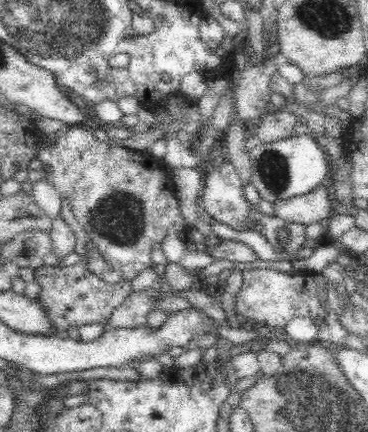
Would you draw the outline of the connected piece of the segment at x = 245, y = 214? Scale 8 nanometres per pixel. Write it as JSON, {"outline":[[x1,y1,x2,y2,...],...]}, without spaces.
{"outline":[[229,161,224,162,220,166,215,166,214,169,206,175,204,190,201,192,201,195,204,209,213,217,215,221,224,223,236,230,251,229,257,231,261,235,265,236,268,243,270,243,276,252,284,252,288,255,293,255,304,247,304,241,307,239,307,225,304,225,303,223,297,223,295,226,291,227,291,233,293,233,291,235,291,239,297,239,296,242,292,242,292,244,286,248,278,244,278,240,276,240,276,233,278,233,282,227,291,226,290,223,285,222,281,217,276,215,266,215,261,213,258,208,248,202,246,196,244,196,241,177,236,171,236,168]]}

